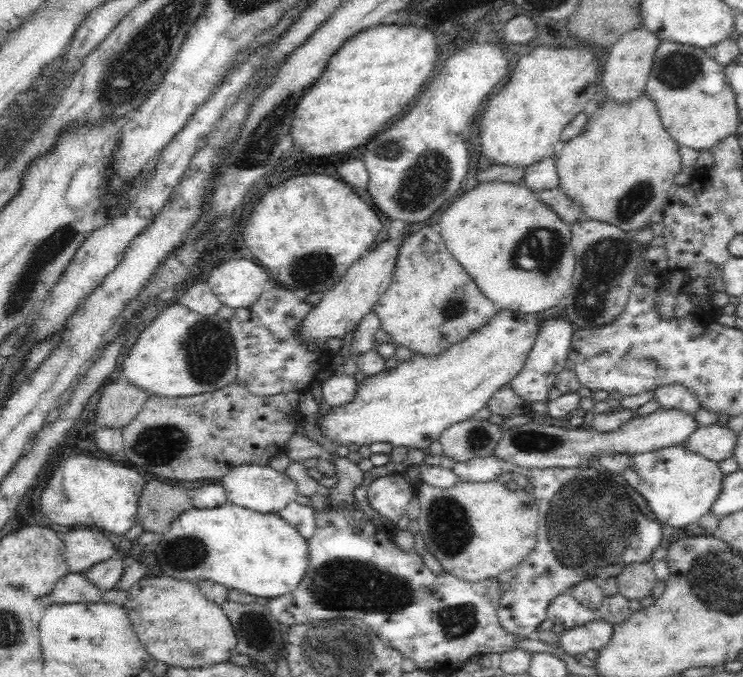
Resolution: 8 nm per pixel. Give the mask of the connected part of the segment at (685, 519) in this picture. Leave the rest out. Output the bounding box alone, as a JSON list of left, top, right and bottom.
[623,444,726,532]

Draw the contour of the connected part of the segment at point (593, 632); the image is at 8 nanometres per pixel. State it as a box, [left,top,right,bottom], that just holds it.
[557,620,614,655]

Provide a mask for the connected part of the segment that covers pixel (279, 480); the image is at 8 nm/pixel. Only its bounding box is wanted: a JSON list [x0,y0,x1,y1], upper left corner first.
[221,465,299,513]

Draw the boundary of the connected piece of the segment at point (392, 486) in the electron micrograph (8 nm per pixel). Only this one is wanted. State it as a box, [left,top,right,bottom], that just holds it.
[368,473,416,522]

